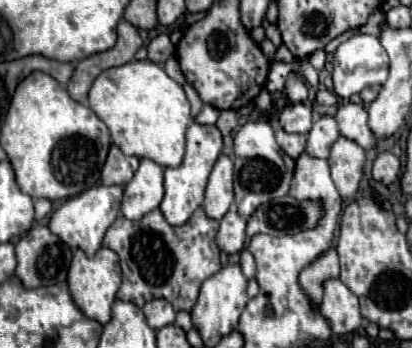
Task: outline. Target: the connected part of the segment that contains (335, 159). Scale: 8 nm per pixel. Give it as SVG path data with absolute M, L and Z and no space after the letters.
M340 136L330 150L330 172L338 192L344 198L352 198L358 190L358 182L362 178L362 166L366 160L366 152L352 140Z

